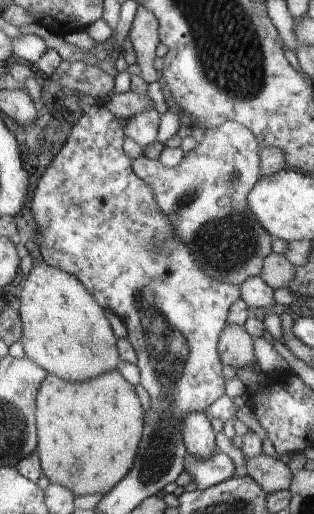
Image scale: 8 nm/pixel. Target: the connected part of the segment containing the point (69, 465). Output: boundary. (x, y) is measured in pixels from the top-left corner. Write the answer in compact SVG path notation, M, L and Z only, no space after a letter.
M117 370L103 372L101 376L83 382L67 382L48 373L39 386L35 411L37 454L43 474L49 482L71 490L75 497L93 493L106 495L133 470L146 424L145 412L137 387Z

